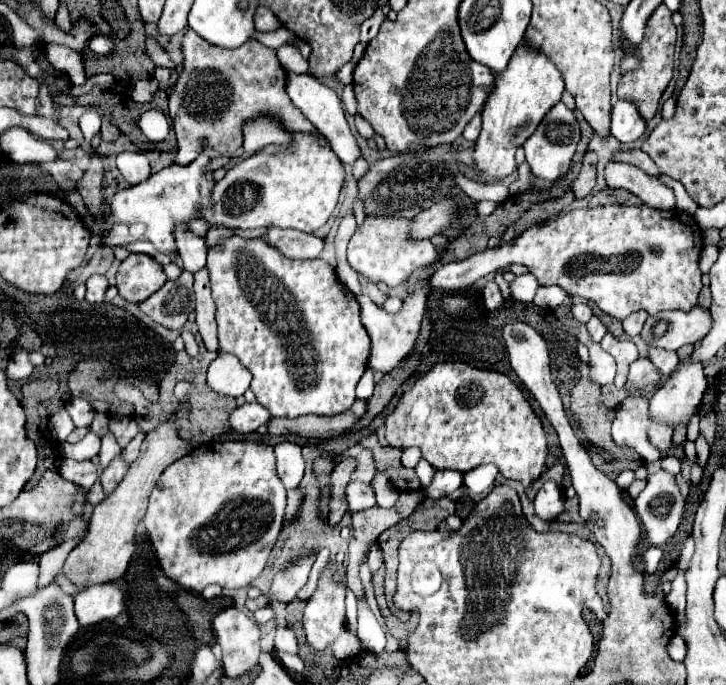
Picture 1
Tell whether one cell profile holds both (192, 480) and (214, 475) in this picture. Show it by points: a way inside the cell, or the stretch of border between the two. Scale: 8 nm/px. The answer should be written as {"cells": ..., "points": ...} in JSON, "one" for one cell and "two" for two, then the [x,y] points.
{"cells":"one","points":[[203,479]]}

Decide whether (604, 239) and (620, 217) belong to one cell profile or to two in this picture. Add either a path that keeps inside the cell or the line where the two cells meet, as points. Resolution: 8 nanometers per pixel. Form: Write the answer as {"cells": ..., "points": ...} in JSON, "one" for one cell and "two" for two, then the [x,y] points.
{"cells":"one","points":[[614,227]]}

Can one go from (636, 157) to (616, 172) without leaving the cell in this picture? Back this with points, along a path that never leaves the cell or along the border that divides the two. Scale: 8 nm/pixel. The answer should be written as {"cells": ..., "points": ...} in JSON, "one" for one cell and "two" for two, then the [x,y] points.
{"cells":"two","points":[[615,161],[630,163],[631,165],[635,165],[635,167],[641,169],[641,171],[648,173],[649,175],[661,178]]}

